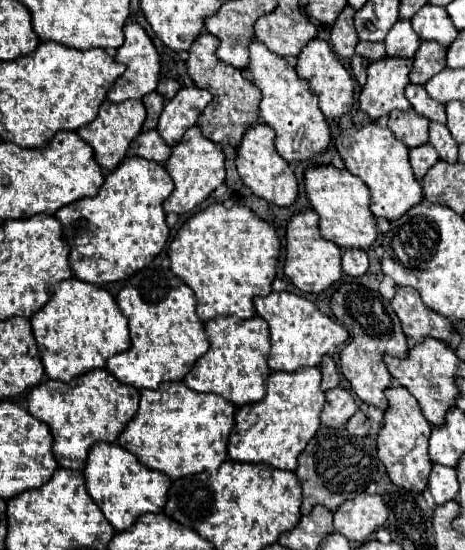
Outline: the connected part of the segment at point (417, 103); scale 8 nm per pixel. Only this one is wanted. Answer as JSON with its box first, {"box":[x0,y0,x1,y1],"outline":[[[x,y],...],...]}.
{"box":[406,85,446,123],"outline":[[[408,85],[406,87],[406,99],[412,103],[412,109],[418,111],[420,115],[424,115],[430,121],[438,121],[438,123],[446,123],[446,111],[444,111],[444,103],[434,101],[426,89],[422,85]]]}

